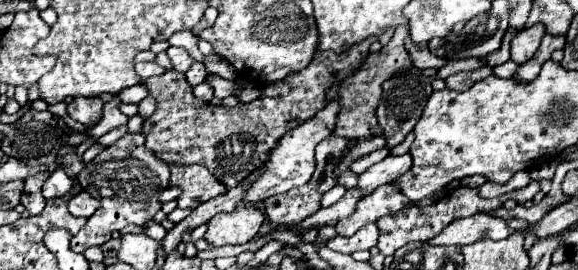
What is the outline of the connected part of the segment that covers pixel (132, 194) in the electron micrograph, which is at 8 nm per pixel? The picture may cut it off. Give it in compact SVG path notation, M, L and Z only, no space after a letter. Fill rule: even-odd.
M126 133L120 141L106 147L90 165L86 165L80 171L78 183L82 185L82 189L86 189L86 193L90 193L94 199L100 201L100 207L86 221L86 225L72 237L72 251L84 253L88 247L100 247L110 239L112 231L122 231L130 223L142 225L162 209L160 193L170 183L170 169L166 163L156 159L152 151L146 149L144 141L146 139L142 139L140 133L136 135ZM122 159L138 159L144 161L144 165L148 167L96 167L106 161L122 161ZM96 169L100 169L100 175L94 175ZM108 169L116 169L116 171L108 171Z

